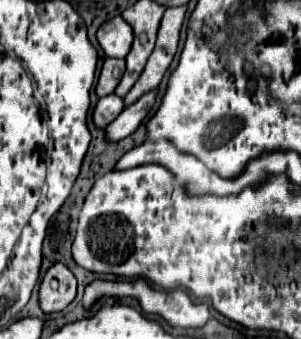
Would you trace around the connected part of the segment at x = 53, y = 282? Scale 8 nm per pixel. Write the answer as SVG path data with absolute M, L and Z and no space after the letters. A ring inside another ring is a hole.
M62 263L52 265L40 283L38 297L40 309L44 313L58 313L66 309L76 297L76 277L66 265Z

